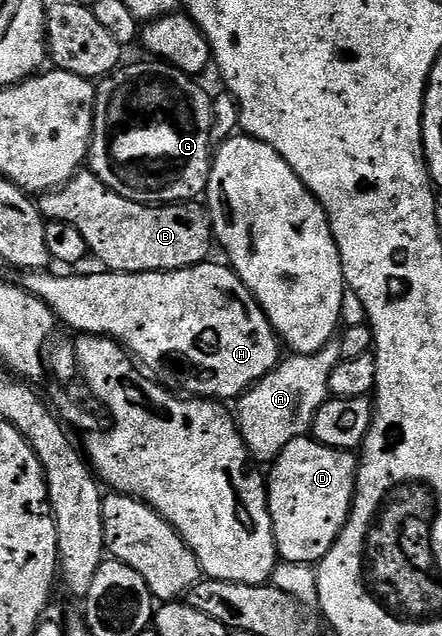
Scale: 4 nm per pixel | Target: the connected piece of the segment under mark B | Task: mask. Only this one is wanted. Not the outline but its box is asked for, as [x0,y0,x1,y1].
[39,170,214,272]

